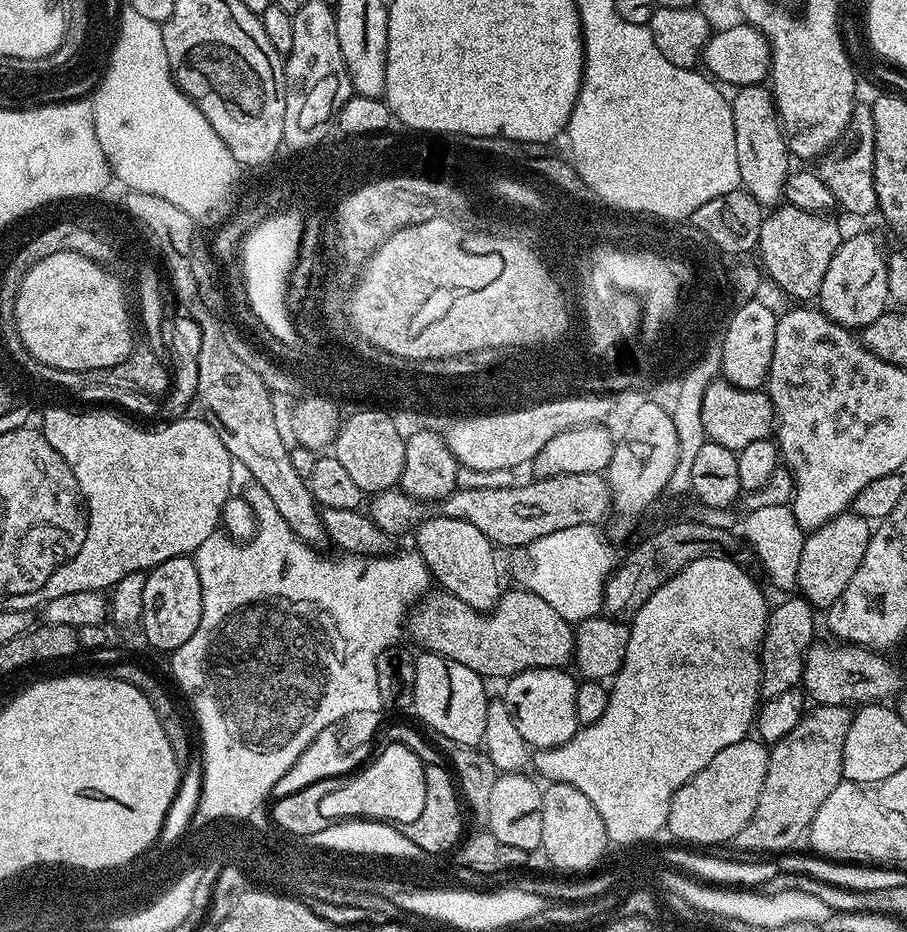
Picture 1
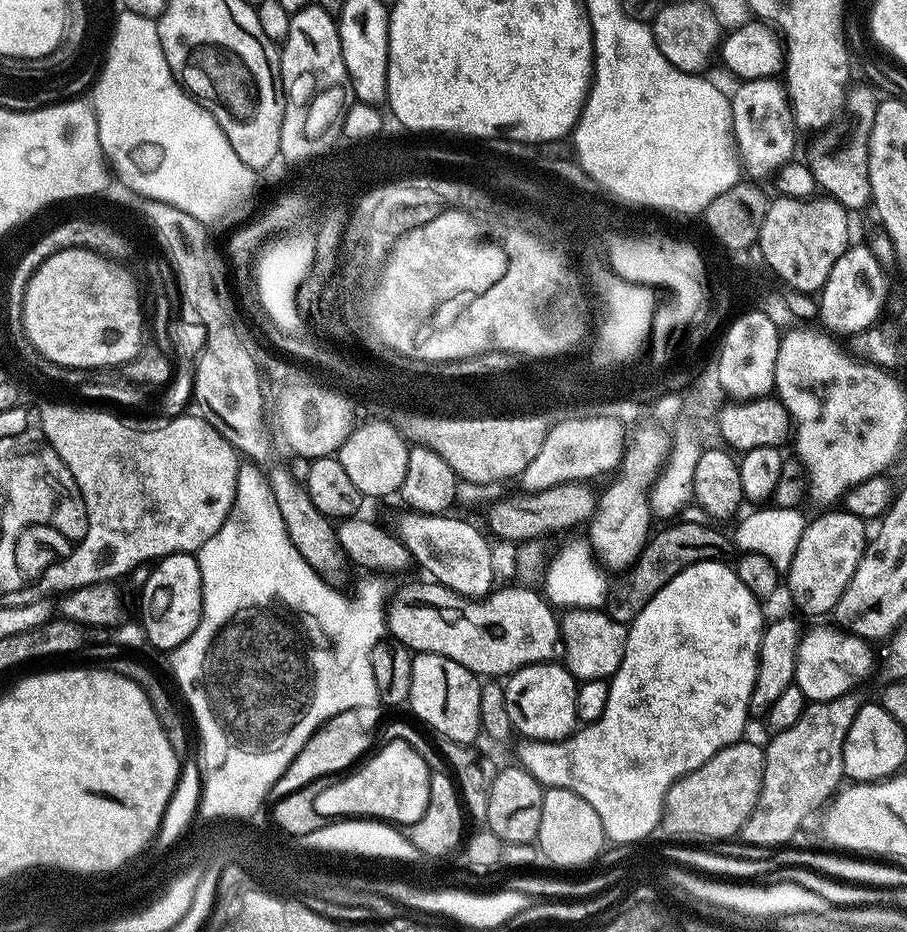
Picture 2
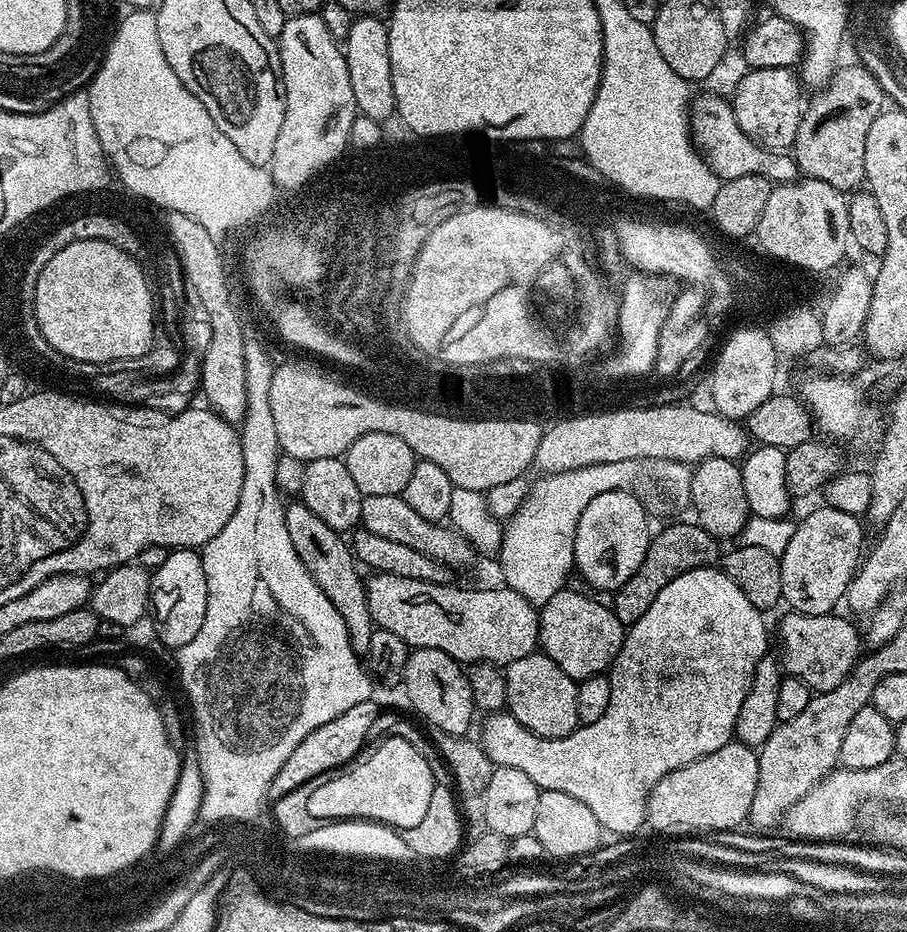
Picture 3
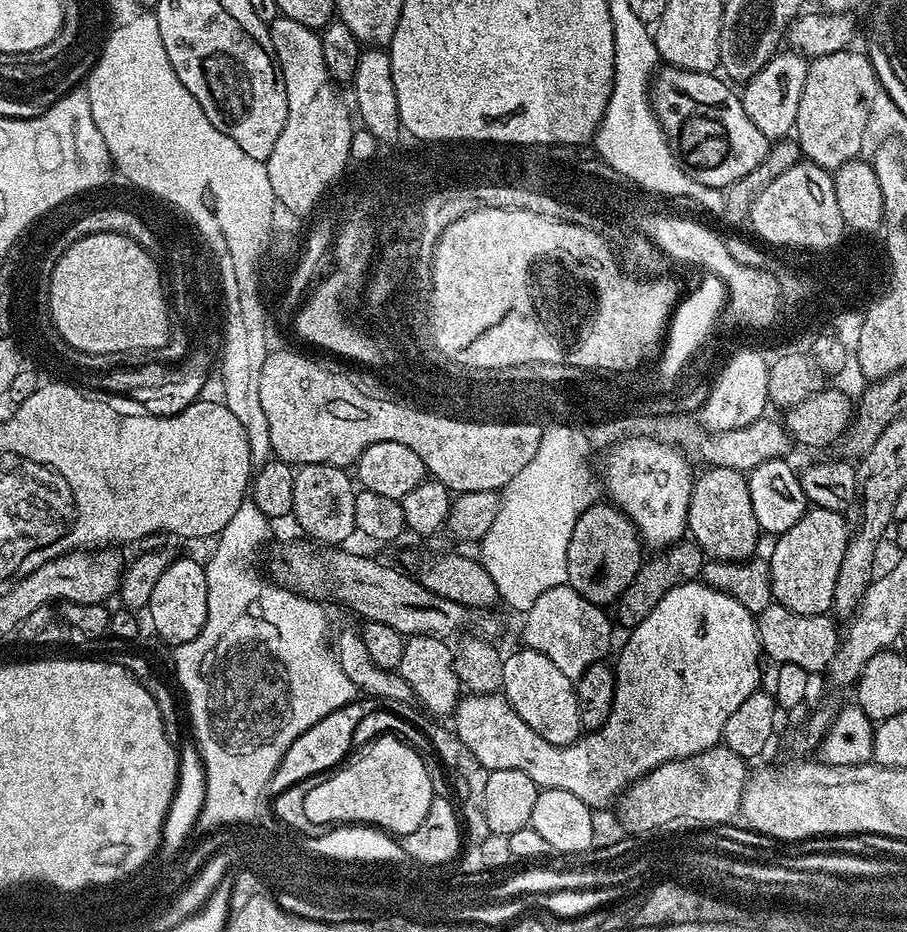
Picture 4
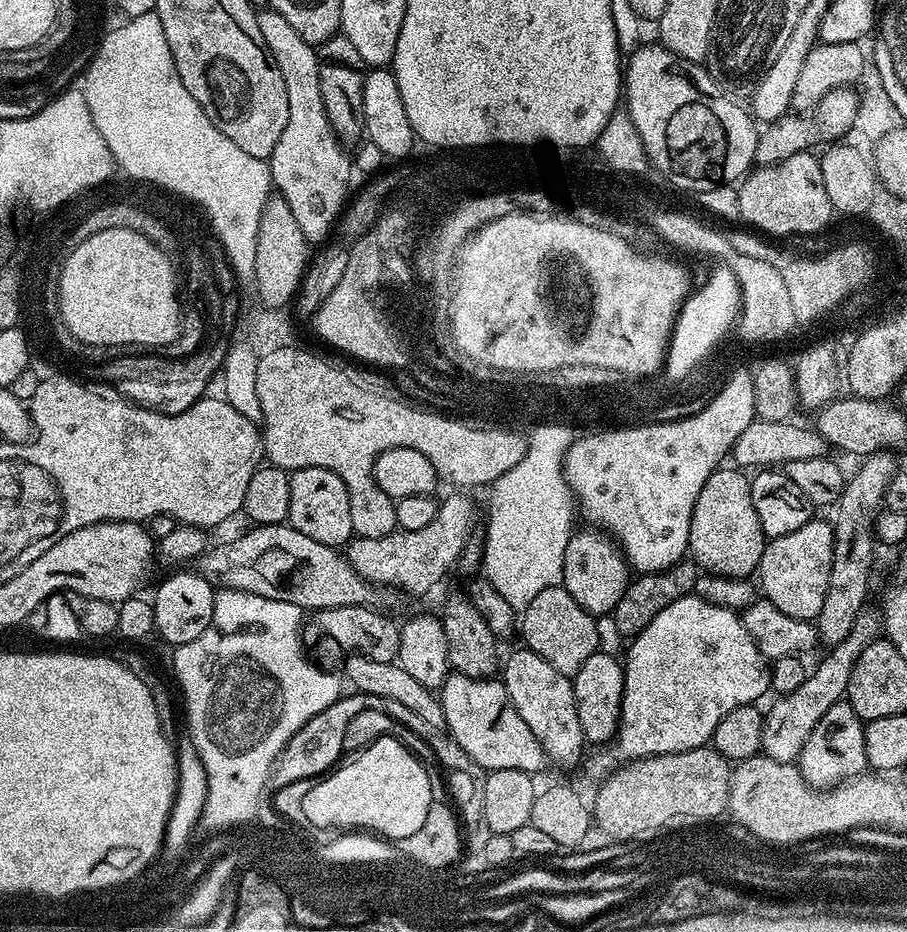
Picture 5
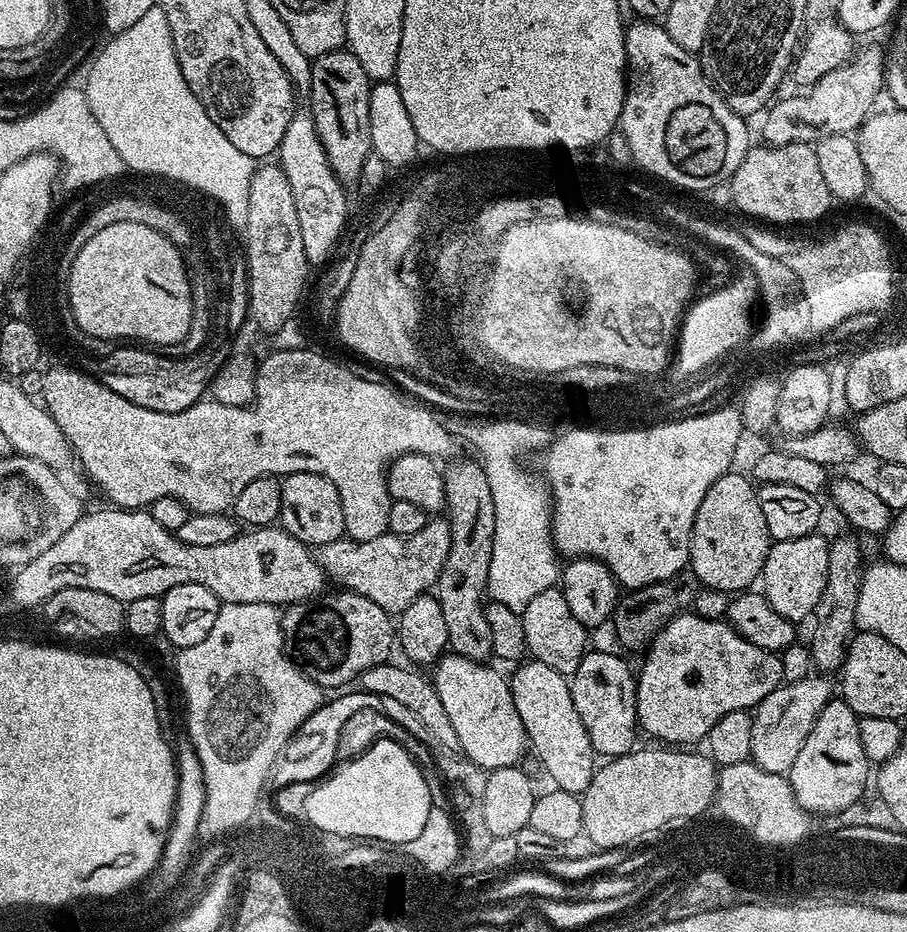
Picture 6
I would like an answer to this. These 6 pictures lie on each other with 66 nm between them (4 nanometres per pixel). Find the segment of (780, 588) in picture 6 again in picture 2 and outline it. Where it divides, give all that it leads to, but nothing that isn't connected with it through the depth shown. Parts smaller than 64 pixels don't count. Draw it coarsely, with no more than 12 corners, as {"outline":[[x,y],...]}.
{"outline":[[847,510],[807,521],[786,571],[808,616],[835,613],[868,545]]}

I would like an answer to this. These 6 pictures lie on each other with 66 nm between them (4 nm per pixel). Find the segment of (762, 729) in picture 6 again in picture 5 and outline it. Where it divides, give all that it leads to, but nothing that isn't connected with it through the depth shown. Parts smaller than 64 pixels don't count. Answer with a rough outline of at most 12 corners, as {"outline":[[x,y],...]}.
{"outline":[[863,612],[806,682],[765,711],[763,755],[795,763],[843,699],[858,655],[879,637]]}

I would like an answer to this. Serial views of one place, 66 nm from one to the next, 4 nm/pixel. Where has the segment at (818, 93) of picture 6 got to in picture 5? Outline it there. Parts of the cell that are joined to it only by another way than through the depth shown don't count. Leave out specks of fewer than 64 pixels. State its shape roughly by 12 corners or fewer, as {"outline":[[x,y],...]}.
{"outline":[[836,88],[812,118],[789,114],[765,123],[755,163],[777,164],[819,140],[844,138],[861,99]]}

